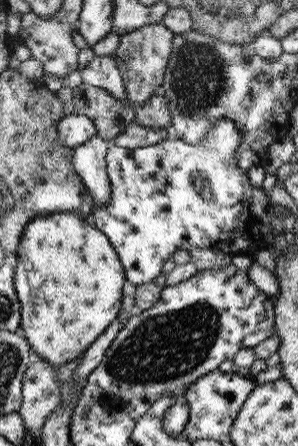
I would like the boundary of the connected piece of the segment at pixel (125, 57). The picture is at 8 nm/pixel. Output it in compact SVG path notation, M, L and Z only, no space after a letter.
M163 23L146 25L136 32L120 36L120 45L112 56L122 74L125 93L130 93L130 102L151 100L156 89L163 86L174 37L175 33Z

